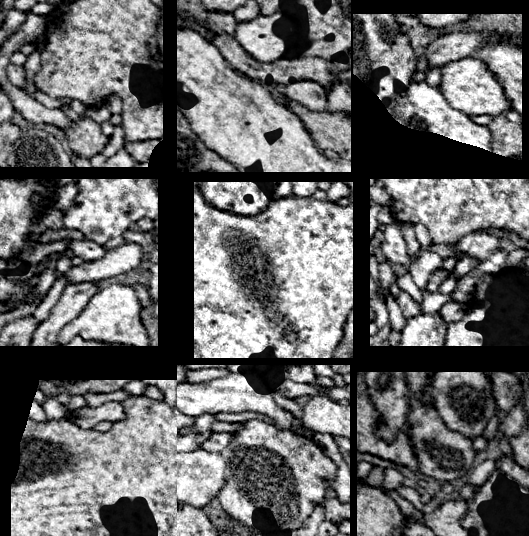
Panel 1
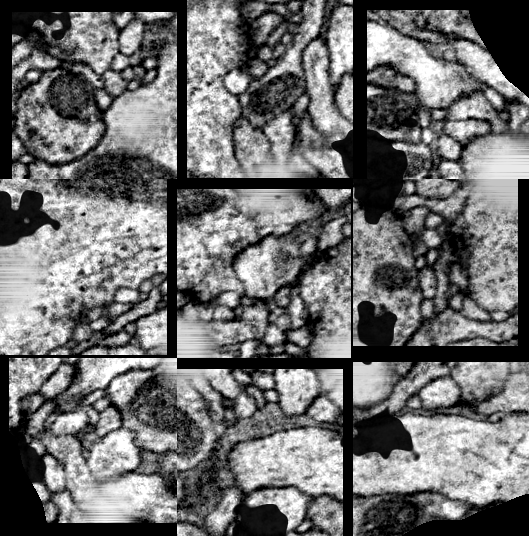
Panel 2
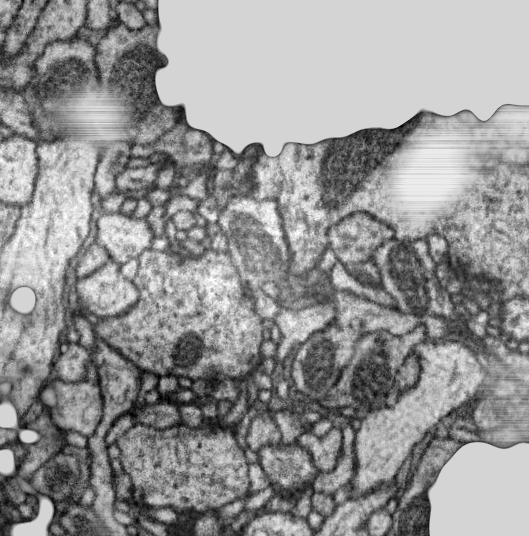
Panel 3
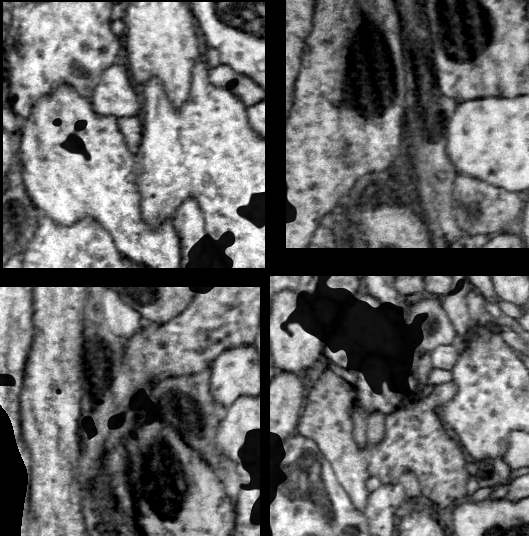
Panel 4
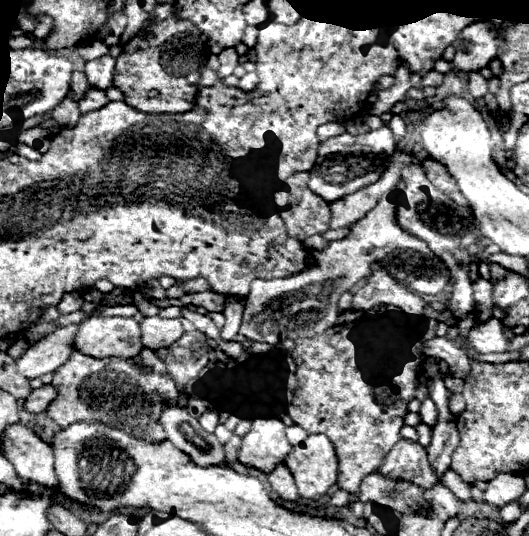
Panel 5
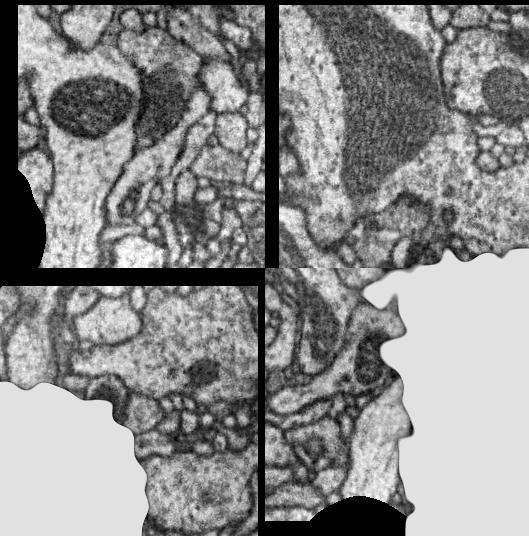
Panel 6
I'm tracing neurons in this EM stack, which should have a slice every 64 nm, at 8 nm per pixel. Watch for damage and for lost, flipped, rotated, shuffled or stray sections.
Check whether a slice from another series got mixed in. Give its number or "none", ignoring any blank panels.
4

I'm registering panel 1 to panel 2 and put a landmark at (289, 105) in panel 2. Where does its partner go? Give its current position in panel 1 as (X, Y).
(19, 315)

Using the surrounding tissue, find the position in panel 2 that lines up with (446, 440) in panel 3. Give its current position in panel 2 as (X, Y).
(421, 22)

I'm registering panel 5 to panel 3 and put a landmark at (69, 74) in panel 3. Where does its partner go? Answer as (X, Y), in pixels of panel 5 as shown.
(95, 464)

